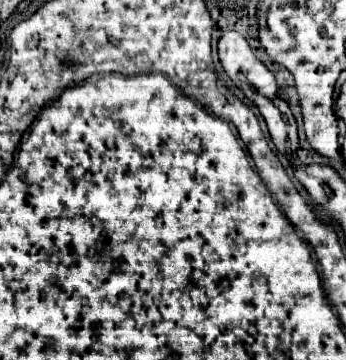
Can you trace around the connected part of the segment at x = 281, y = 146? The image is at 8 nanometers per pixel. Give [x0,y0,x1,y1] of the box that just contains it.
[219,32,299,150]

